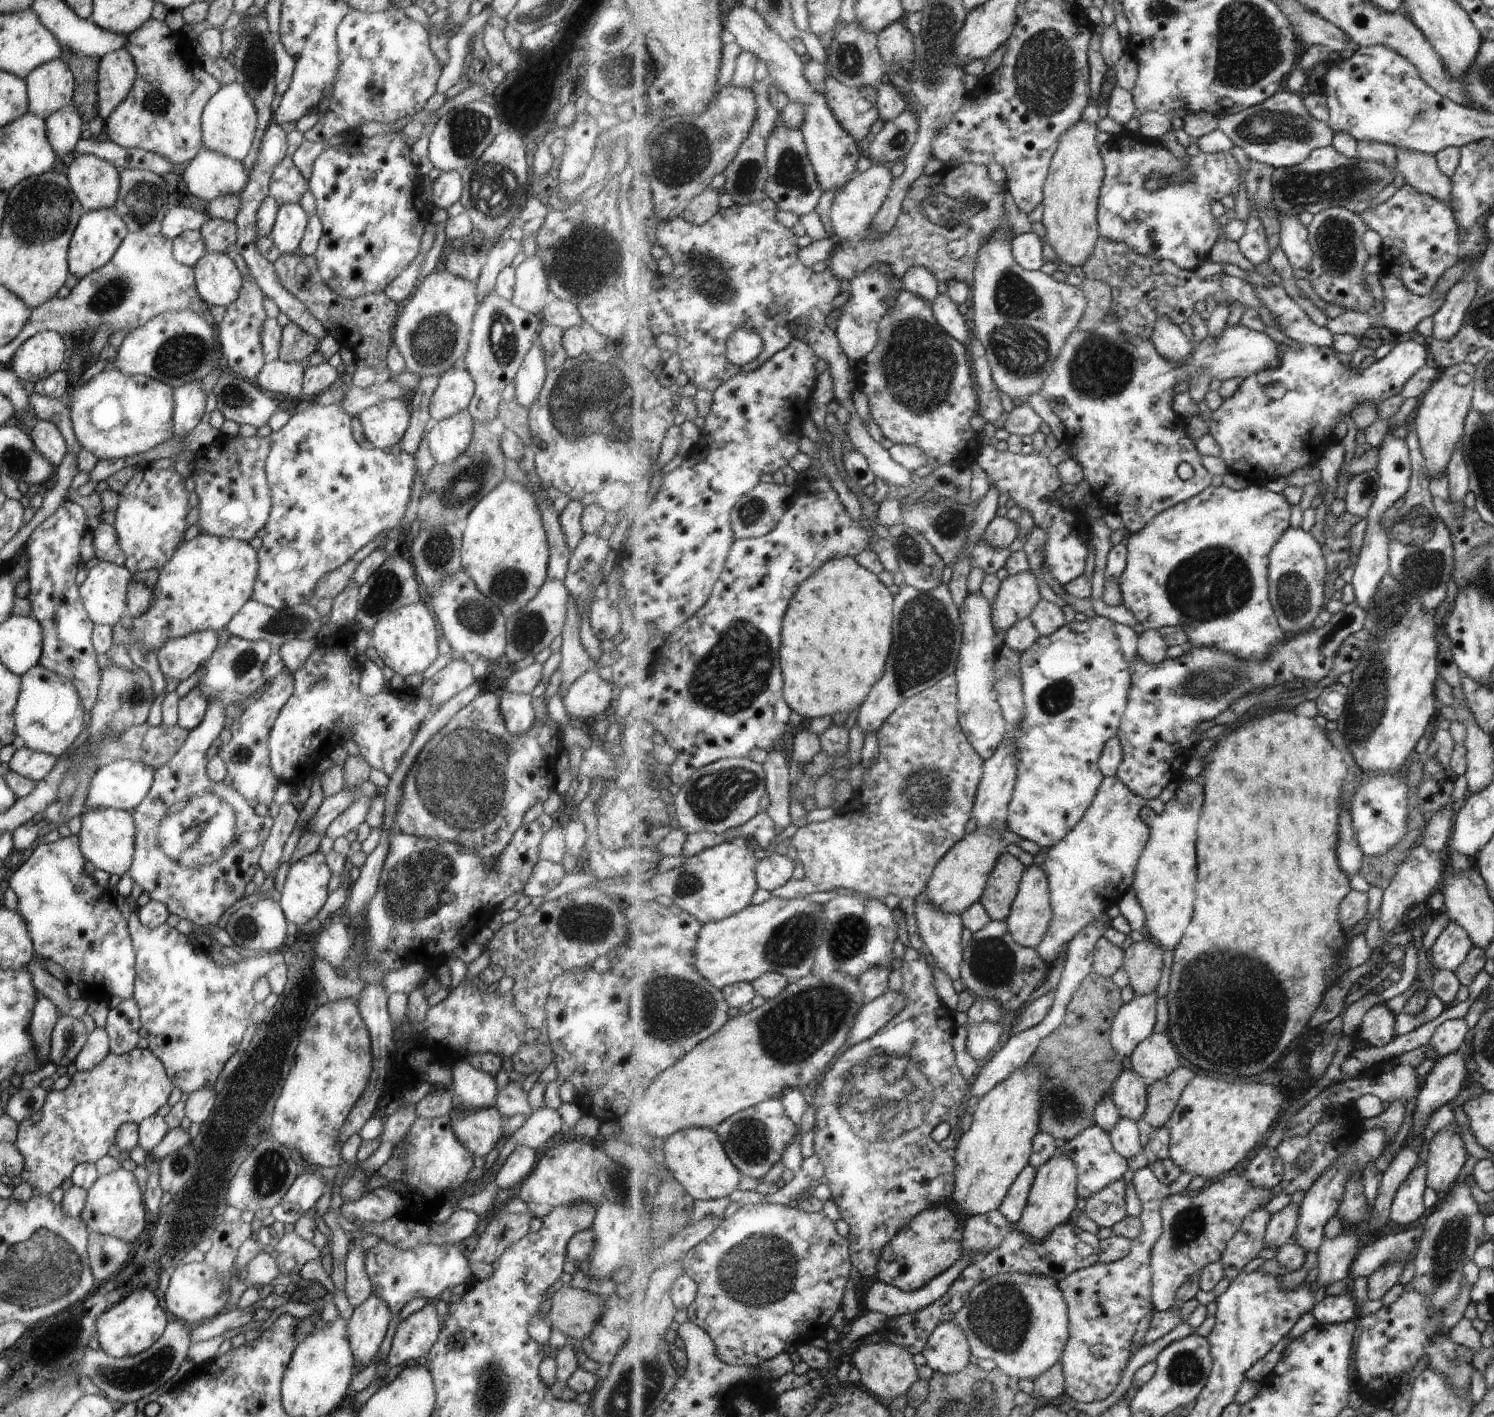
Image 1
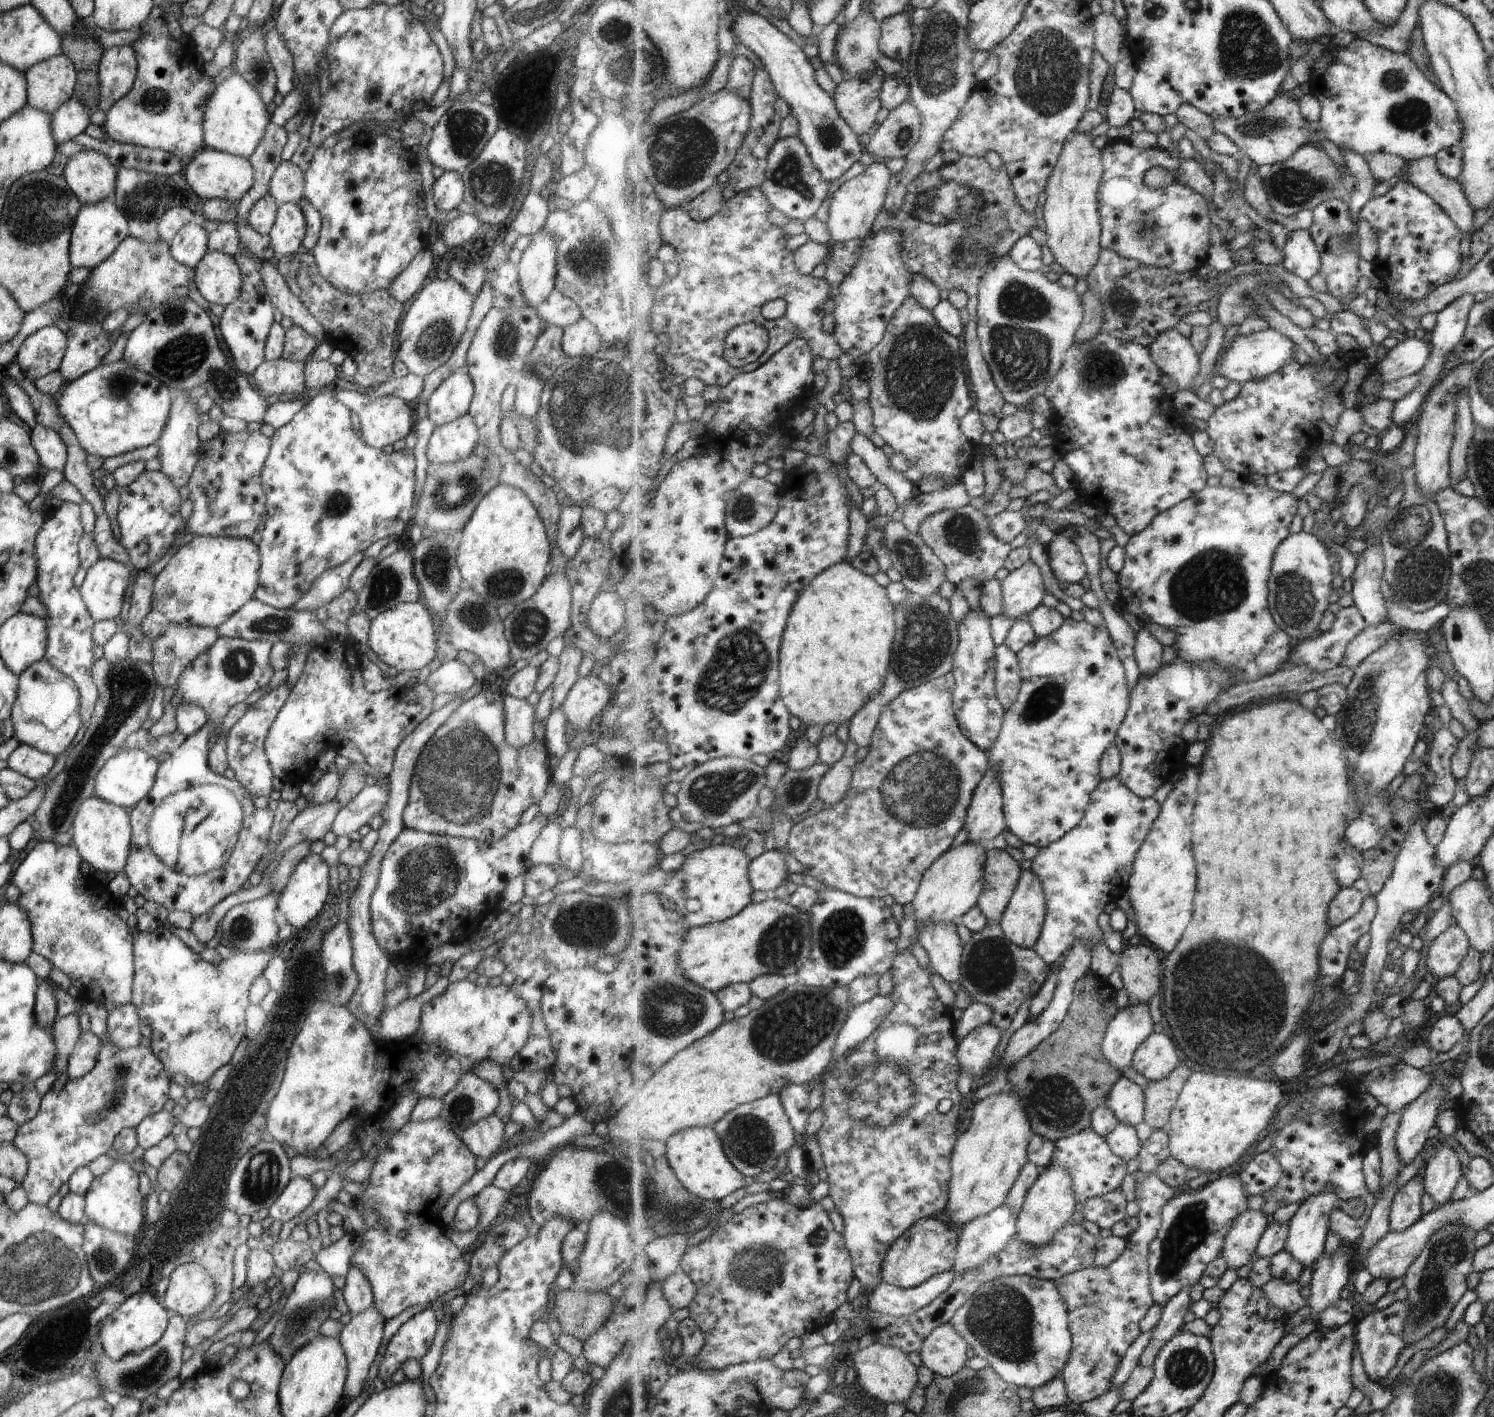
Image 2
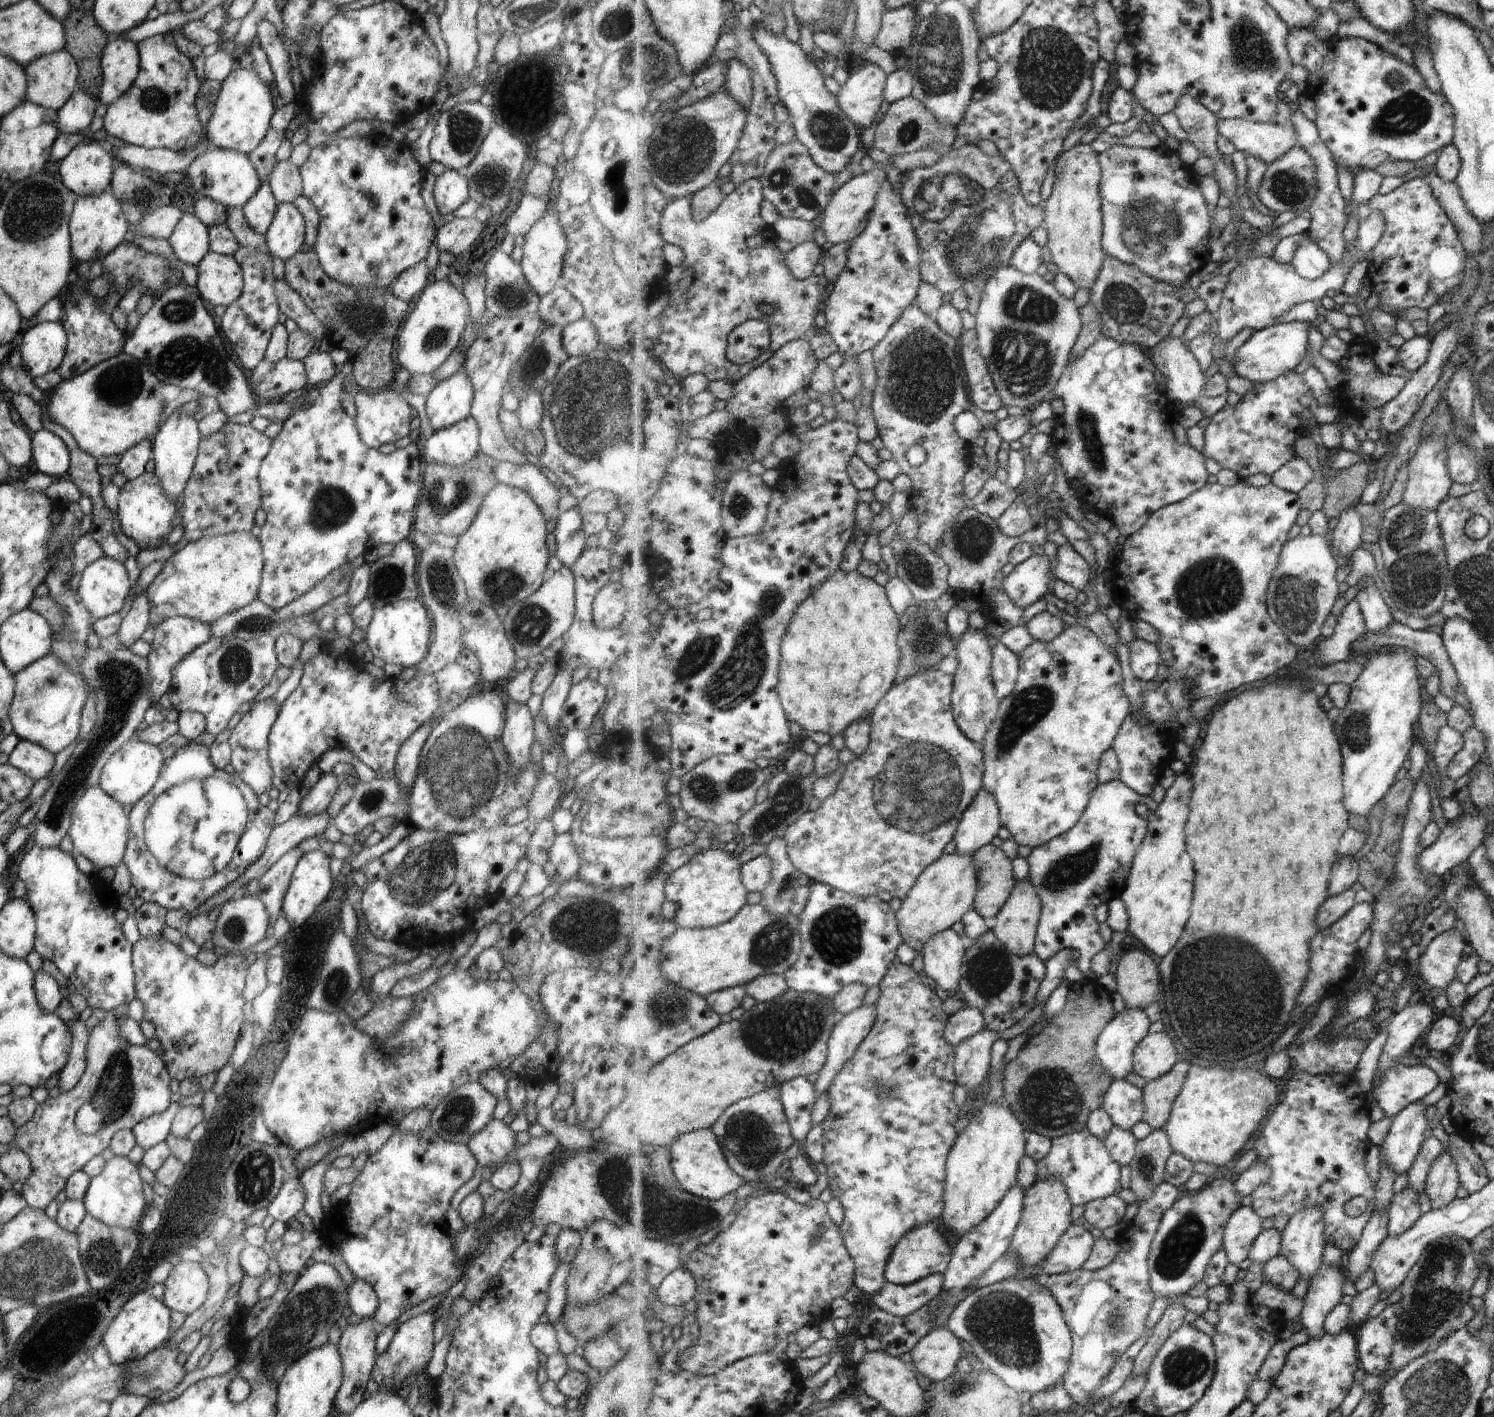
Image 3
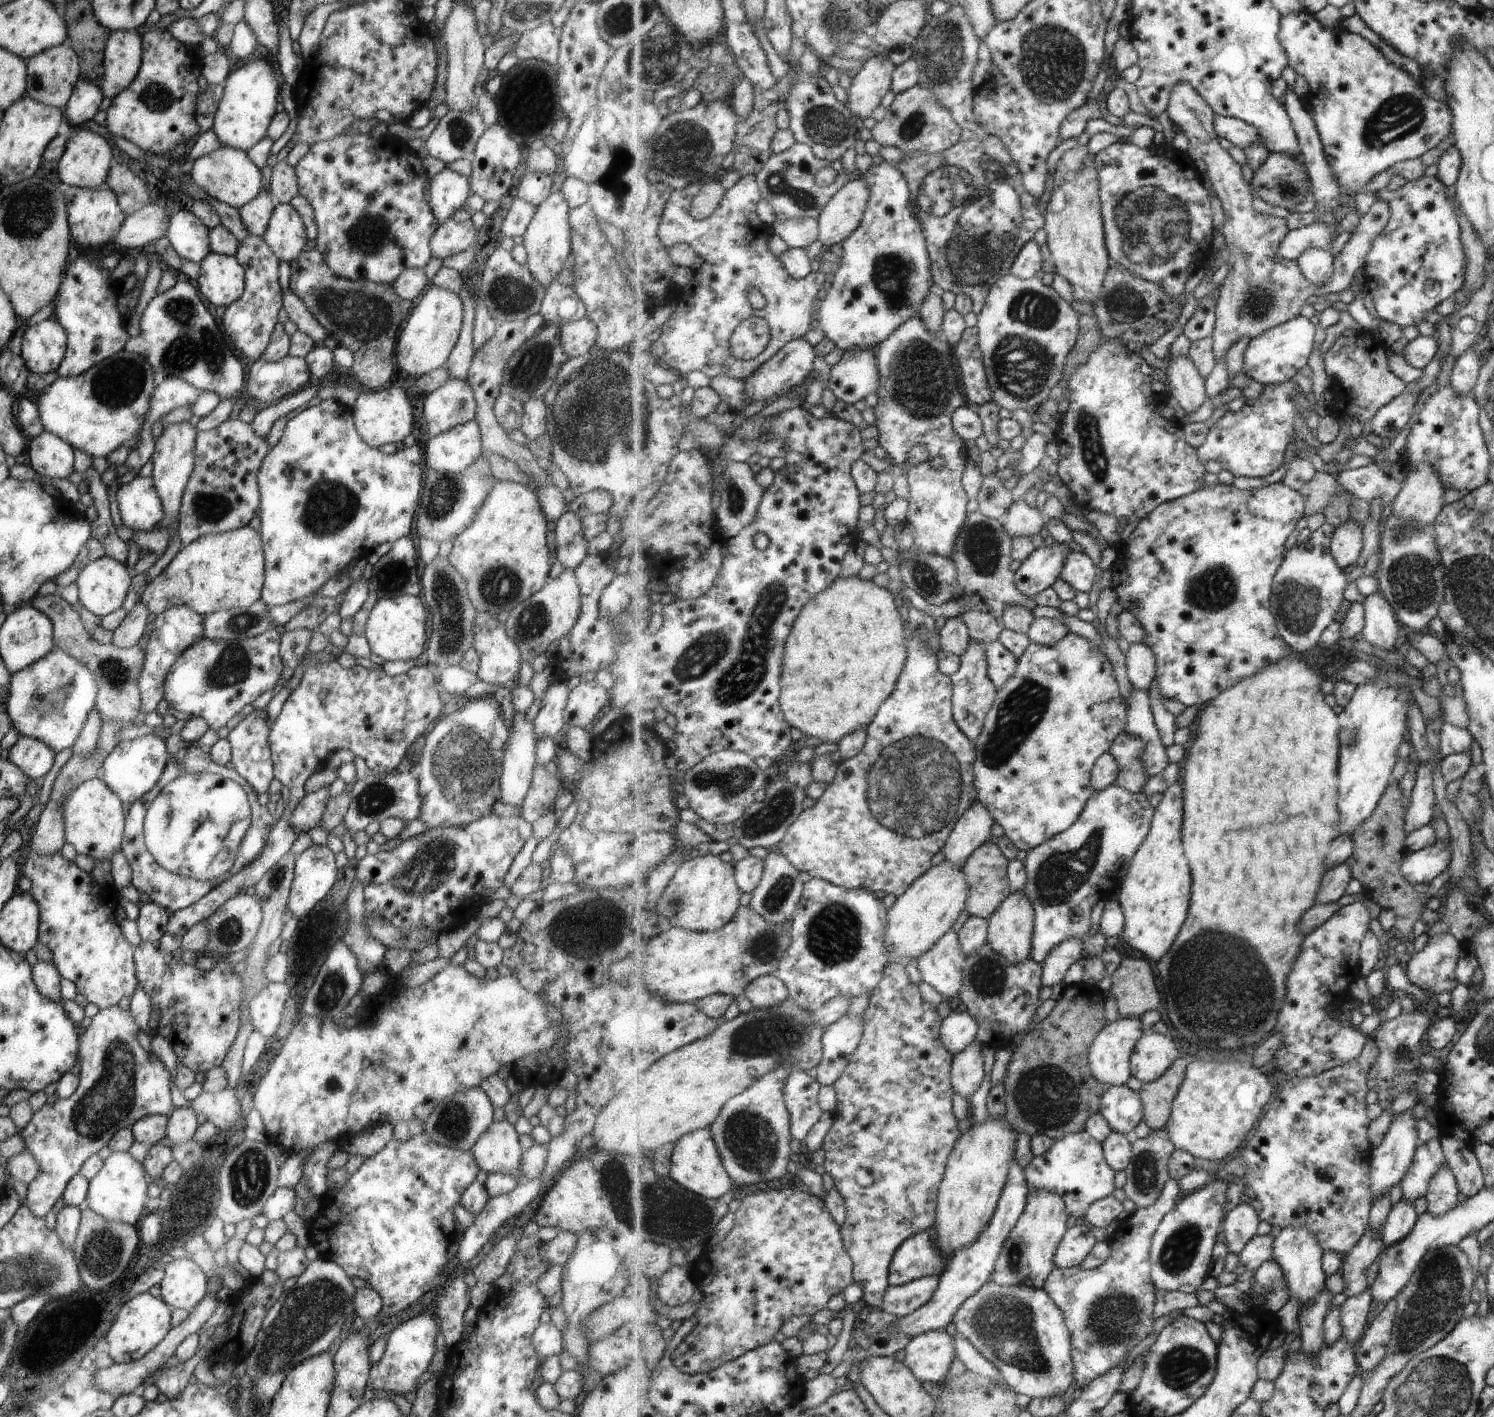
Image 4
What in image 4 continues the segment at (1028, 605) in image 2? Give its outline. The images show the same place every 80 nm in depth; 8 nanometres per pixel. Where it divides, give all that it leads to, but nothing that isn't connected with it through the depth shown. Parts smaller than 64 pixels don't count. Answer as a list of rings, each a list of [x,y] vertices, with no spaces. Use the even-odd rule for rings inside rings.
[[[1056,542],[1053,546],[1045,545],[1037,549],[1015,572],[1014,583],[1017,590],[1034,598],[1051,588],[1062,575],[1070,552],[1067,546]]]

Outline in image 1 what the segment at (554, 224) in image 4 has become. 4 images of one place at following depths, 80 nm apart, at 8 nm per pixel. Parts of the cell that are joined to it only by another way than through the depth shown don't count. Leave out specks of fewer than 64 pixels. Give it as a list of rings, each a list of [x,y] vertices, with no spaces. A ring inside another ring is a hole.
[[[536,253],[525,257],[514,269],[514,291],[509,302],[514,307],[535,315],[549,302],[550,297],[542,261]]]

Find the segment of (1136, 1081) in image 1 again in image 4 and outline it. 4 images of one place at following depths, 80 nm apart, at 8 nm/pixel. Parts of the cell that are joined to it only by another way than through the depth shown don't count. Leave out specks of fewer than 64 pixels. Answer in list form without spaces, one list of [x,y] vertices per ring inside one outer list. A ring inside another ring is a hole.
[[[1126,1085],[1111,1087],[1101,1097],[1100,1113],[1113,1131],[1132,1137],[1135,1126],[1144,1120],[1142,1097]]]

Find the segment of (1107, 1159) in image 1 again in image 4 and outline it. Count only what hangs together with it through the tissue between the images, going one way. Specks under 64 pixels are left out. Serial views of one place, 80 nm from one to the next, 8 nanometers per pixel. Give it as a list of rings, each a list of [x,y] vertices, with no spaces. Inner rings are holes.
[[[1085,1130],[1057,1139],[1043,1156],[1034,1157],[1025,1176],[1031,1191],[1047,1189],[1056,1192],[1065,1199],[1070,1214],[1084,1218],[1094,1202],[1115,1192],[1117,1171],[1107,1162],[1103,1145]]]

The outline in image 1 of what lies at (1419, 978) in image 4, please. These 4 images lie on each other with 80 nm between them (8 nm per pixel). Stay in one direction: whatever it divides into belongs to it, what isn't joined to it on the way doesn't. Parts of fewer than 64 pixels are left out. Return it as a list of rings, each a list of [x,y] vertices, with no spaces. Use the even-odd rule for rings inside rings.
[[[1450,920],[1427,951],[1431,968],[1453,972],[1465,960],[1471,945],[1466,929]]]

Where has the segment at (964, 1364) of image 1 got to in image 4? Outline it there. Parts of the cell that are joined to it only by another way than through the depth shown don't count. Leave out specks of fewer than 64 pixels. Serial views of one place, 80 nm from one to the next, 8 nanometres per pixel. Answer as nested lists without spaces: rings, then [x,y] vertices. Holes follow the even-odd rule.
[[[937,1329],[913,1338],[906,1348],[905,1364],[923,1382],[939,1385],[957,1357],[952,1329]]]

